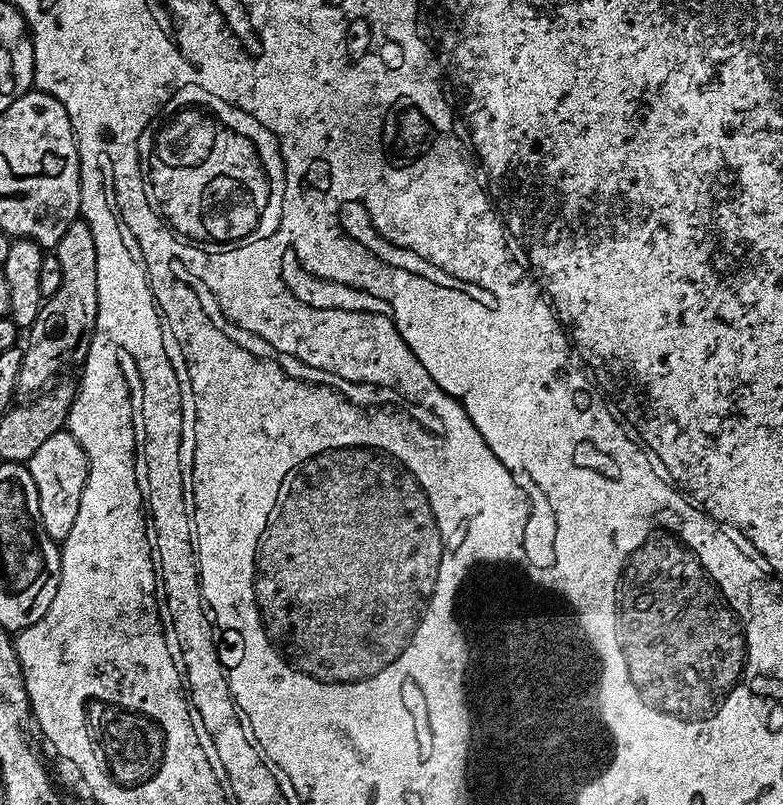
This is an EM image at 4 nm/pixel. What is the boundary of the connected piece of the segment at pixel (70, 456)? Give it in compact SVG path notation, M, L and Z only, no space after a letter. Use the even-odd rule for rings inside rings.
M61 430L50 434L38 450L27 460L30 478L34 478L34 486L38 486L38 510L42 514L42 526L46 526L46 534L57 542L64 541L74 526L74 518L78 518L78 506L82 502L82 490L88 477L88 456L82 446L72 437L71 432Z

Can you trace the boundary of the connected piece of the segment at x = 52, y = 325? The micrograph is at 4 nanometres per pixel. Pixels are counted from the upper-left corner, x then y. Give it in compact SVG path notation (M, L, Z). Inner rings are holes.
M77 220L72 223L57 242L54 254L62 267L62 286L54 291L52 297L41 303L38 318L34 318L31 328L27 329L28 348L23 349L24 361L16 383L21 393L39 394L63 373L60 372L63 368L68 368L71 364L83 365L92 345L92 336L96 334L97 247L87 221Z

